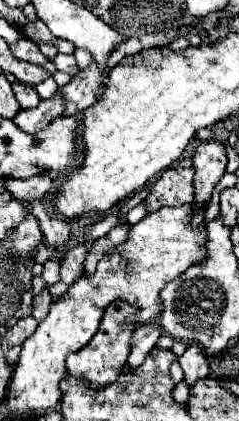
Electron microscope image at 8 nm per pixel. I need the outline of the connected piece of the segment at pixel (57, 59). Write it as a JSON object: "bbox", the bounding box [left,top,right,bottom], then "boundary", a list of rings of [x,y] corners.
{"bbox":[49,54,79,76],"boundary":[[[57,54],[53,58],[49,58],[49,62],[53,62],[57,66],[57,70],[67,72],[69,76],[75,76],[75,72],[79,72],[75,56],[67,56],[67,54]]]}

